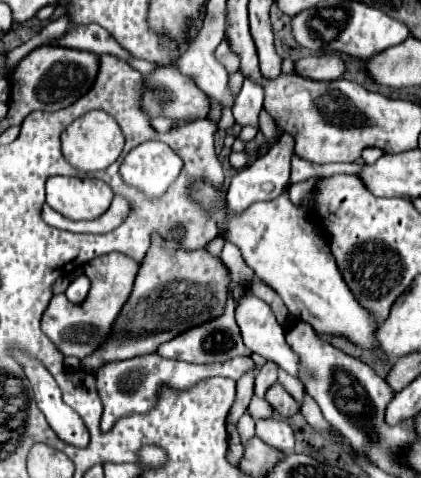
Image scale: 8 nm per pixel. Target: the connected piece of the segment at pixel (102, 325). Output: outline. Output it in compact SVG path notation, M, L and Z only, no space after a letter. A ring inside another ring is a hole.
M110 253L106 257L96 257L84 265L84 271L92 287L90 287L88 297L80 305L70 303L64 295L52 297L48 309L42 315L40 327L64 357L74 355L78 359L84 359L94 349L98 349L102 339L106 341L106 337L110 335L114 317L118 317L122 305L126 303L126 297L130 295L134 277L138 273L138 265L140 263L130 261L130 257L122 257L122 253Z

